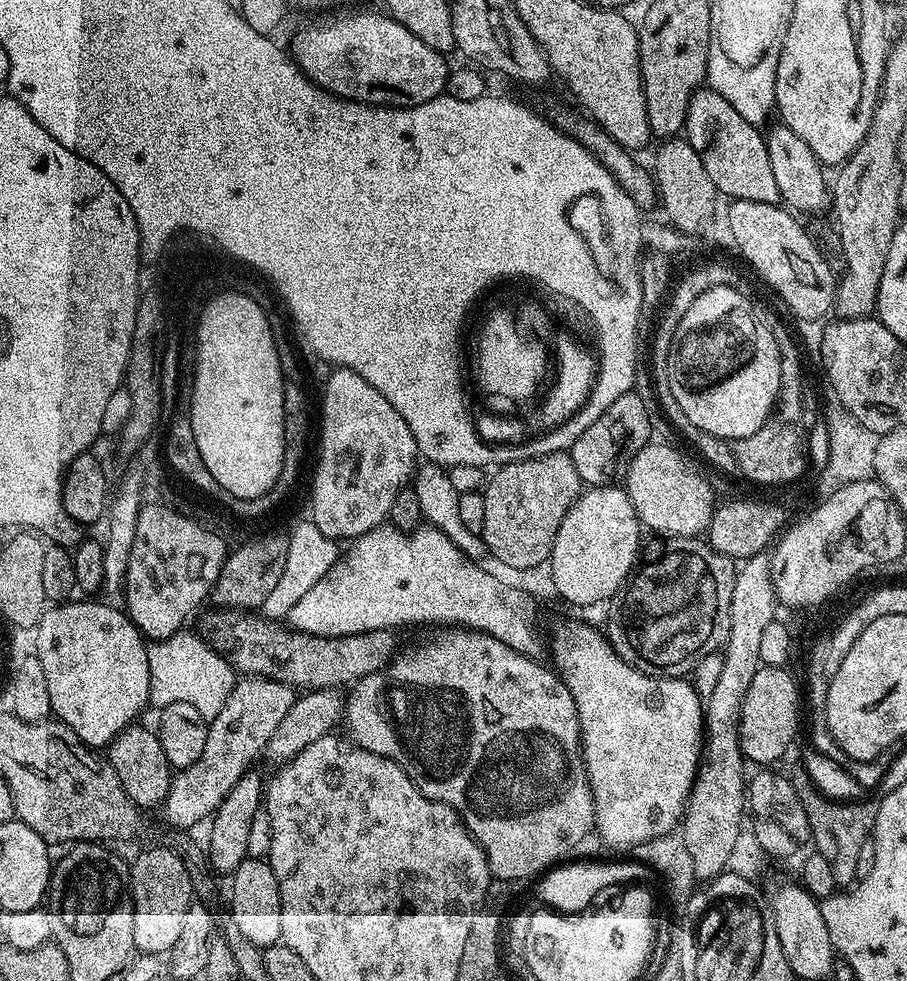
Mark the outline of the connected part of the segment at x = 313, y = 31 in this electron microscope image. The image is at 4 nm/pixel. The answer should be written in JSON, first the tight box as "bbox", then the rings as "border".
{"bbox":[290,12,450,108],"border":[[[348,12],[345,16],[336,16],[340,14],[320,14],[317,20],[312,20],[309,24],[304,24],[292,36],[292,48],[290,47],[290,55],[295,60],[296,65],[303,70],[304,76],[310,78],[310,82],[314,82],[322,90],[326,90],[330,94],[340,96],[343,100],[353,100],[359,104],[375,104],[377,108],[413,108],[422,102],[430,102],[435,96],[441,95],[447,86],[447,78],[450,73],[450,65],[448,66],[445,53],[438,50],[430,50],[430,46],[426,46],[426,42],[422,42],[422,38],[414,38],[414,34],[410,34],[410,30],[406,30],[406,26],[399,24],[395,18],[380,12]]]}

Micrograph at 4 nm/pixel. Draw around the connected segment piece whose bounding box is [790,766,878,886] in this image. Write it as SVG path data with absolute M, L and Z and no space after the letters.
M800 766L790 772L790 779L794 790L798 790L798 798L802 798L802 806L806 806L806 818L810 822L811 843L816 844L815 851L822 858L826 858L826 862L830 862L830 870L834 870L837 885L851 885L861 871L858 866L858 854L862 854L862 846L869 843L876 826L877 805L832 800L824 796Z

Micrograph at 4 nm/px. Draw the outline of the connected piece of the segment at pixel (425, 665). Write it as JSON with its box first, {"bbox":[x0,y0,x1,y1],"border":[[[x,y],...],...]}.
{"bbox":[342,626,596,882],"border":[[[448,626],[437,632],[440,633],[429,644],[420,644],[409,652],[401,651],[388,663],[387,668],[371,672],[370,675],[361,677],[351,685],[352,697],[349,695],[345,699],[342,717],[343,727],[348,727],[347,739],[355,747],[365,748],[374,754],[390,758],[398,766],[402,766],[402,770],[411,778],[414,786],[418,786],[421,794],[455,810],[486,854],[488,871],[497,881],[518,882],[518,880],[528,880],[531,876],[539,877],[545,870],[563,861],[565,859],[563,856],[571,850],[572,844],[578,843],[580,836],[590,832],[596,823],[588,773],[584,770],[581,756],[580,723],[574,698],[564,685],[564,681],[551,667],[543,668],[539,664],[541,662],[539,659],[524,656],[518,650],[506,646],[506,642],[498,642],[498,638],[490,634],[473,632],[470,628],[459,626]]]}

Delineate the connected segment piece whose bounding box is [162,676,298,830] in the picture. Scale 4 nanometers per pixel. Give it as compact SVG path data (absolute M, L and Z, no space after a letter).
M265 676L244 678L237 683L230 698L226 698L226 706L222 706L218 718L208 724L202 758L198 758L194 766L173 775L168 797L162 805L162 813L173 829L192 830L195 824L203 820L205 823L211 817L226 794L234 790L234 782L238 782L238 778L242 778L255 765L252 763L256 756L258 760L266 742L270 742L270 734L278 730L278 722L286 718L286 712L296 701L297 695L297 689L277 680L268 680Z

